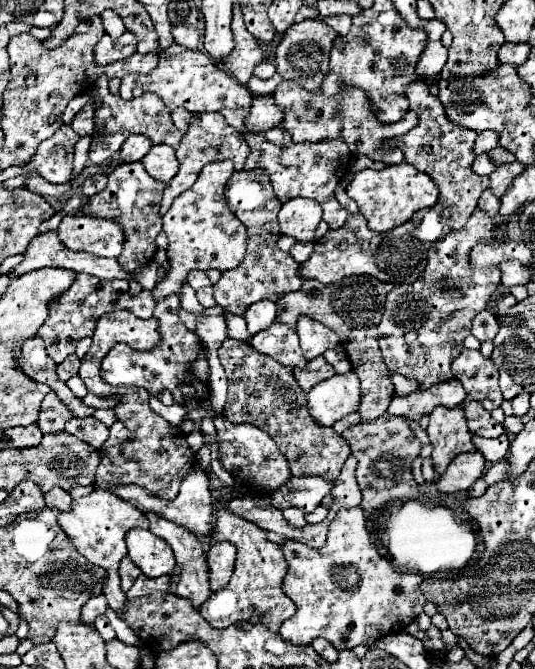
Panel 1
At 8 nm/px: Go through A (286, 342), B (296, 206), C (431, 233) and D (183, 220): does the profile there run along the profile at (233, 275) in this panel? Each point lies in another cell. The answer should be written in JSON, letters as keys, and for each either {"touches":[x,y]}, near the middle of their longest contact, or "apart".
{"A":"apart","B":{"touches":[277,220]},"C":{"touches":[298,273]},"D":{"touches":[238,220]}}

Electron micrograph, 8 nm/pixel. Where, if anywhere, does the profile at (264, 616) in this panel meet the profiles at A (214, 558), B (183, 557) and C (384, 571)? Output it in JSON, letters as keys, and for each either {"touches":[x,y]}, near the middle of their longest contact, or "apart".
{"A":{"touches":[228,542]},"B":{"touches":[206,601]},"C":{"touches":[282,588]}}

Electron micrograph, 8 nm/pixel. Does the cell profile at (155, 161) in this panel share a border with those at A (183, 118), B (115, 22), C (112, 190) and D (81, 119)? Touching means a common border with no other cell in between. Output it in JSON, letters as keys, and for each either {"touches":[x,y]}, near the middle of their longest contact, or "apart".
{"A":"apart","B":"apart","C":{"touches":[150,175]},"D":"apart"}

